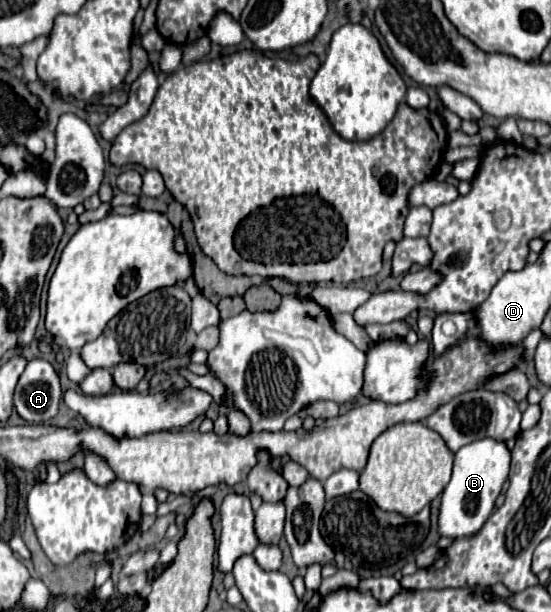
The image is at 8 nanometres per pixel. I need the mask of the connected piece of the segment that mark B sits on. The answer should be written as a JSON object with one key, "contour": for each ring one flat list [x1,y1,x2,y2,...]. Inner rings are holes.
{"contour":[[475,440,475,444,467,444,467,448,455,452,453,476,443,490,439,508,437,524,441,536,457,540,465,536,475,536,483,528,483,524,493,514,495,500,509,476,509,462,511,454,507,446,499,444,497,440]]}

